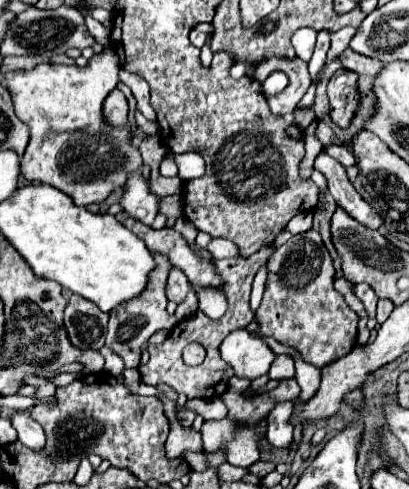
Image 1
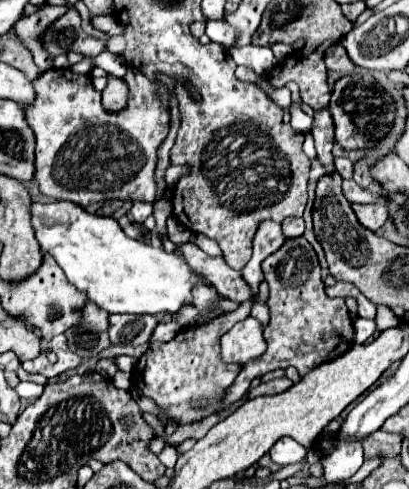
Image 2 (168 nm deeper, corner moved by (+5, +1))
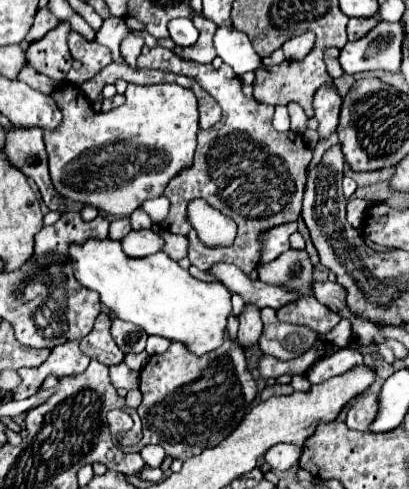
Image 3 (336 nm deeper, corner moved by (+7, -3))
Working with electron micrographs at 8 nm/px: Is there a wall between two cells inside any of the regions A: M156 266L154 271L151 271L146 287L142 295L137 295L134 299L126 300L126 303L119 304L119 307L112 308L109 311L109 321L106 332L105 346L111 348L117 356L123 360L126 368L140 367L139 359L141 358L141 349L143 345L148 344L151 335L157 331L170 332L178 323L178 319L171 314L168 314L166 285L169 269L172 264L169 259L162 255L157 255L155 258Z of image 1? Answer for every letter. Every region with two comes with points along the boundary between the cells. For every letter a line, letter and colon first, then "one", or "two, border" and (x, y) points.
A: one

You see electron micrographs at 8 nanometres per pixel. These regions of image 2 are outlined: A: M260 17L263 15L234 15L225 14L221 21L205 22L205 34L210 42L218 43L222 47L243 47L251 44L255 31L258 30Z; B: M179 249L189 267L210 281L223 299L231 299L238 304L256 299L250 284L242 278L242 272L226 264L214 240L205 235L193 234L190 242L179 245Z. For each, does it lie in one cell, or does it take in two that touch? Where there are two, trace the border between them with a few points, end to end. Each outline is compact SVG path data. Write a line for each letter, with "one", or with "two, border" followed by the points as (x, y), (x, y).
A: two, border (224, 20), (236, 29), (237, 40), (235, 46)
B: two, border (190, 242), (196, 244), (207, 254), (220, 256)

